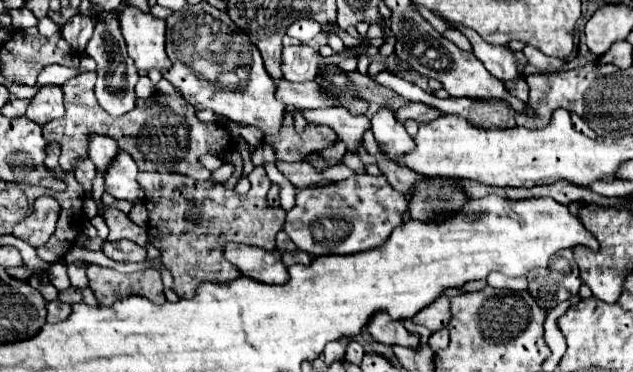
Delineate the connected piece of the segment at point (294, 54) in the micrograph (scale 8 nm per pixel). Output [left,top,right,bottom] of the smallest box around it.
[281,44,360,82]

